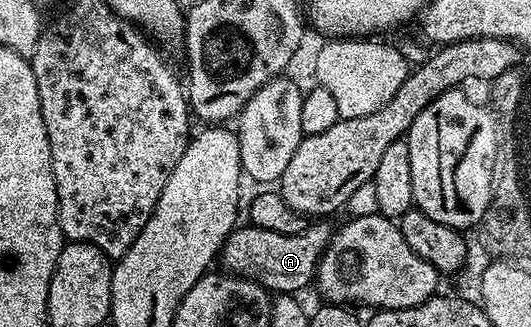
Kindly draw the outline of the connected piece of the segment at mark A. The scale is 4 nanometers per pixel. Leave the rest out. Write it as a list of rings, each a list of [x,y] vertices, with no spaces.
[[[312,222],[303,232],[287,236],[274,234],[274,230],[262,230],[251,226],[237,227],[226,238],[218,257],[221,264],[231,275],[247,276],[257,280],[272,294],[300,294],[307,284],[316,279],[316,267],[320,256],[331,240],[334,228],[328,222]]]

